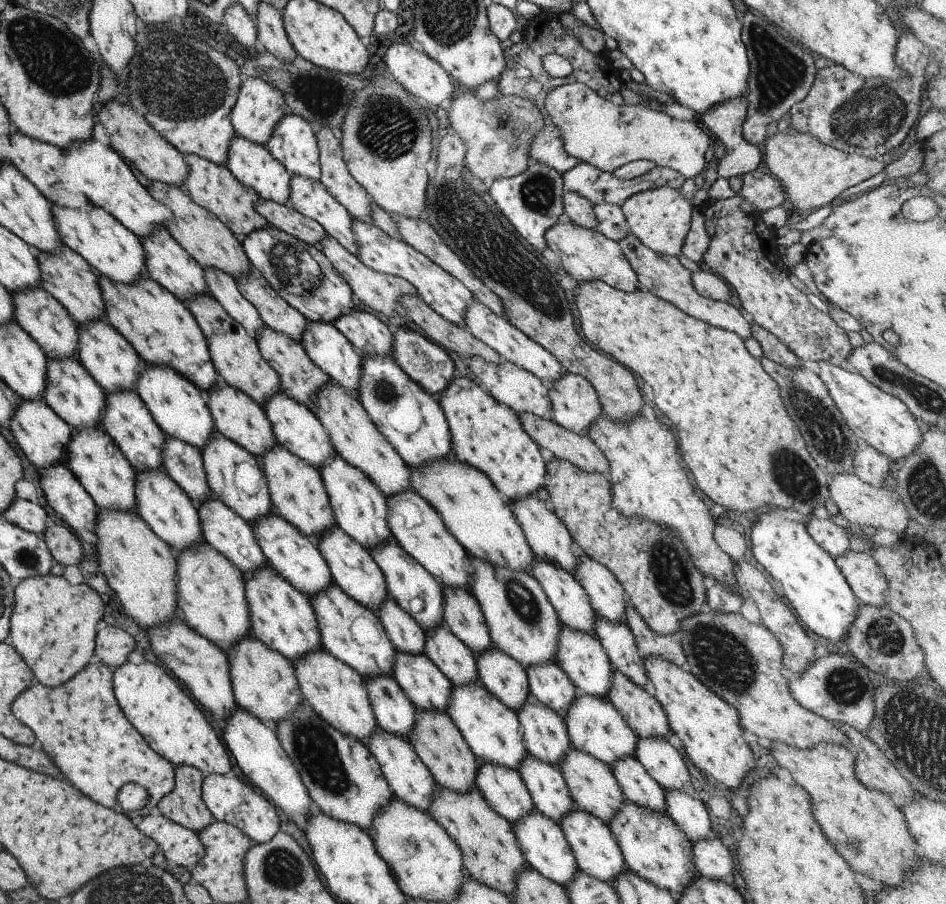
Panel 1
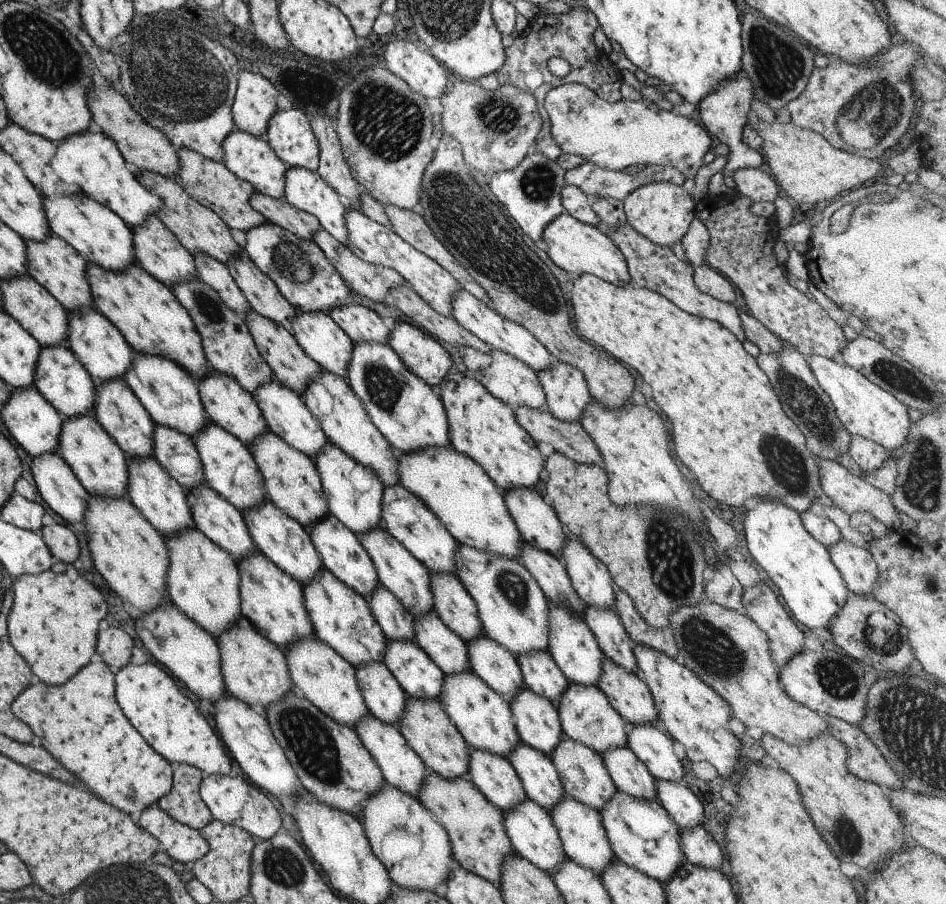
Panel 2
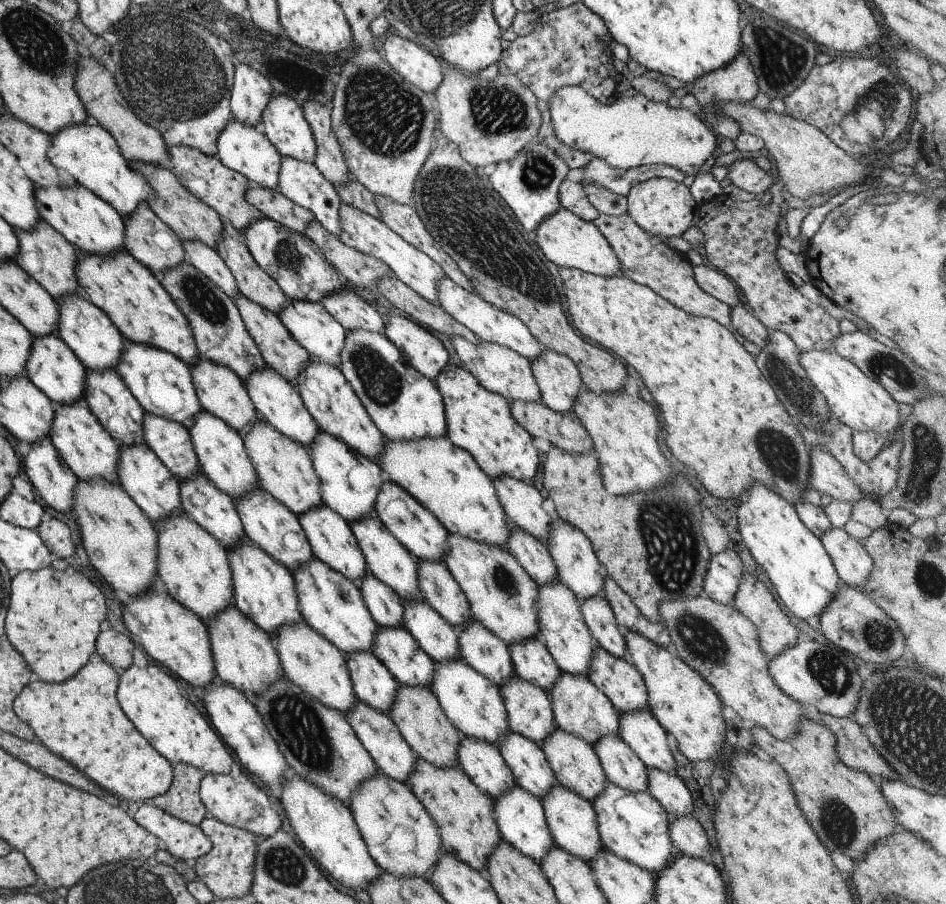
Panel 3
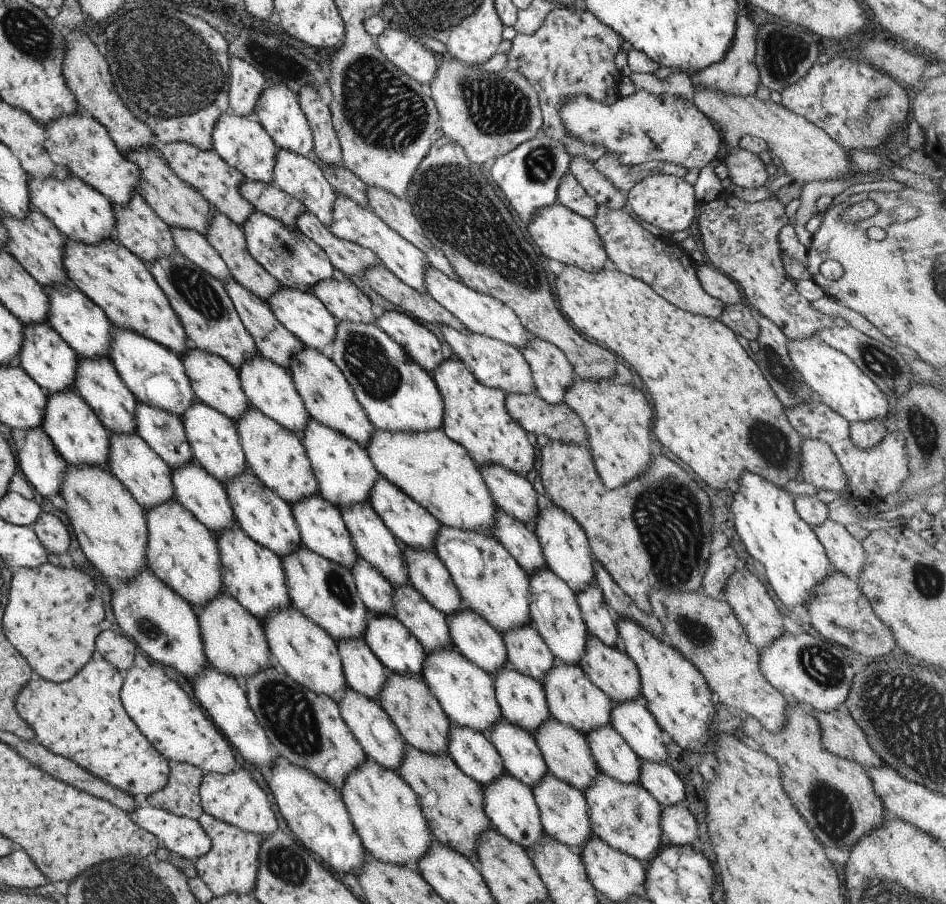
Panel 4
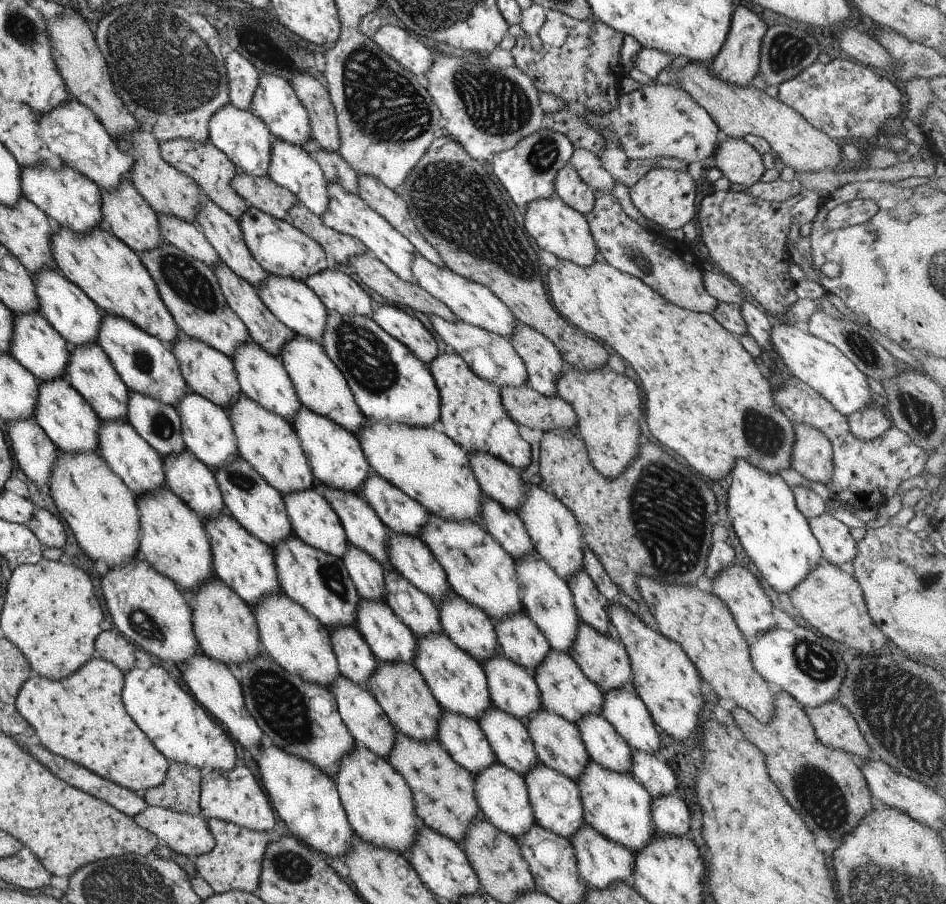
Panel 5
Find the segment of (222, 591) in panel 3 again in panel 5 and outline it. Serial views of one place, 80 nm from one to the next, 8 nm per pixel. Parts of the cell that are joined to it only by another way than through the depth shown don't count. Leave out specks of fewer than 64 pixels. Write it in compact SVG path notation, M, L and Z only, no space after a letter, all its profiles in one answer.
M168 487L136 498L139 512L138 553L157 574L169 578L179 588L191 592L214 577L211 546L203 522L193 510L171 493Z

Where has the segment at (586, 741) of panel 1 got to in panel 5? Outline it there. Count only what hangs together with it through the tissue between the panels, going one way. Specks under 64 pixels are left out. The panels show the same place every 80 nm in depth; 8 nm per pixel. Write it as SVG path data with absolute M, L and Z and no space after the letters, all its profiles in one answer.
M550 649L545 660L541 662L541 666L537 666L537 670L531 674L539 690L541 707L547 712L551 712L571 724L577 724L577 720L581 722L581 718L585 718L587 714L601 715L603 693L593 682L585 678L577 664L565 652Z

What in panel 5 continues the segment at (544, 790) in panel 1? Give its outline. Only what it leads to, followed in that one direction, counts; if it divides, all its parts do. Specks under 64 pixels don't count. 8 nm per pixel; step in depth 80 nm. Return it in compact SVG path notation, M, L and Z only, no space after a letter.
M491 707L485 710L476 724L491 746L496 761L505 768L525 776L525 772L538 765L537 754L527 735L525 723Z

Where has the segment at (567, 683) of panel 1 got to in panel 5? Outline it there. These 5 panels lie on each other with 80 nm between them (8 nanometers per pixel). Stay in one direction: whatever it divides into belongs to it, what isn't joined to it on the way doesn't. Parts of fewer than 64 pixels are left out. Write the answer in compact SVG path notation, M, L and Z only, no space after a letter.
M523 611L493 621L500 653L532 673L549 654L549 646L537 626Z

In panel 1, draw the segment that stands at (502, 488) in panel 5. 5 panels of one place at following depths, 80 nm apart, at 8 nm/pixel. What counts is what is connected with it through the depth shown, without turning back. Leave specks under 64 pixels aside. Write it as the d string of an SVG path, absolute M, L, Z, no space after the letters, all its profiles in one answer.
M534 494L519 497L511 502L513 516L521 527L521 532L531 549L533 556L553 563L560 569L573 573L577 570L576 558L571 554L571 535L565 525L557 518L553 511L547 510L543 501L536 498Z

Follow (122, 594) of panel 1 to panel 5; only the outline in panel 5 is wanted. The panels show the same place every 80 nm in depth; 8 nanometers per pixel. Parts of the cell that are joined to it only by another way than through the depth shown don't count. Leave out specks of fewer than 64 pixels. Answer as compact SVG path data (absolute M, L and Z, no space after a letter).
M57 451L57 462L51 468L49 478L49 493L53 504L67 526L71 529L77 545L84 556L91 561L97 560L107 568L117 568L127 564L131 558L139 555L139 512L134 495L127 489L127 486L117 478L97 452L91 454L63 454Z

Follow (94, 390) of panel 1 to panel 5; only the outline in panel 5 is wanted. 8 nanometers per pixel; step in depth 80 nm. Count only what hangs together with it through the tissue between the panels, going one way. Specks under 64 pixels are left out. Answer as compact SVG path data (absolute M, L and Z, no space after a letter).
M38 312L13 315L13 342L9 346L9 354L38 382L45 384L57 378L66 379L65 366L69 362L69 351L70 347L65 340L49 326Z

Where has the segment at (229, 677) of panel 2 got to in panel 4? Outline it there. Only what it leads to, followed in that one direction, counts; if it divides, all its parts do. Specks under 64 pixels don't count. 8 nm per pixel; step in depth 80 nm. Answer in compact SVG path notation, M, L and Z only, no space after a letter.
M217 594L217 598L209 600L209 604L205 602L201 610L196 610L196 616L205 658L208 665L217 672L234 679L237 676L249 678L272 663L262 624L228 594Z

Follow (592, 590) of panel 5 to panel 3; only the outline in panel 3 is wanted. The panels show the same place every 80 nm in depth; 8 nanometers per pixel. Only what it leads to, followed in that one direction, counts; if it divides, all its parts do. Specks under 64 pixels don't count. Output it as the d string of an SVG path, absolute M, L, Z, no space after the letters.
M602 595L579 602L582 620L596 646L611 656L627 660L623 631L618 627L609 604Z

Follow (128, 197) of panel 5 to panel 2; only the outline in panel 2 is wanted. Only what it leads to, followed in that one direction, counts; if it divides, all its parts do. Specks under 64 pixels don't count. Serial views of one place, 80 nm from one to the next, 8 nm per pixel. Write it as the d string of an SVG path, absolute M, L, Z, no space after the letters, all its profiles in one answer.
M147 215L139 226L131 228L130 231L135 262L143 271L161 281L167 288L172 284L186 281L193 275L197 277L192 256L156 215Z

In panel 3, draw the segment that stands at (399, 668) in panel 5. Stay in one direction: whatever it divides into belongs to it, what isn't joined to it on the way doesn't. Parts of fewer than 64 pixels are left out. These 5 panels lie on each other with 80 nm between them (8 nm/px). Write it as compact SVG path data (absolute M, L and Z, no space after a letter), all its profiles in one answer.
M397 685L397 696L393 698L393 706L389 708L387 715L395 724L397 731L405 740L405 743L413 750L413 753L429 762L429 766L437 768L449 768L458 766L457 746L459 746L460 734L453 724L445 717L439 707L437 698L428 688L423 686Z

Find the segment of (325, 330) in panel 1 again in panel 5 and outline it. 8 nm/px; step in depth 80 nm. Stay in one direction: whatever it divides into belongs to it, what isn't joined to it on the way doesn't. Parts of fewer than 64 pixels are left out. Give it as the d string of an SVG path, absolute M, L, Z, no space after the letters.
M268 274L265 282L261 282L259 288L255 290L263 305L269 310L270 314L273 314L274 318L277 318L278 322L287 326L289 330L294 332L294 335L321 344L325 320L327 320L327 310L319 301L319 298L302 281Z

